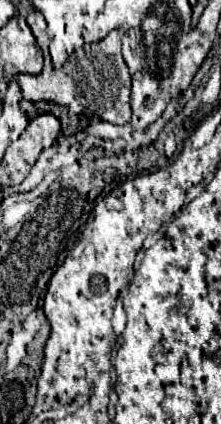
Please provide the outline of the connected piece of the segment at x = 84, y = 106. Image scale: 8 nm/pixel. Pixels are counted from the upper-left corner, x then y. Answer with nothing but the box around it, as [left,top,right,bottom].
[18,30,130,126]

